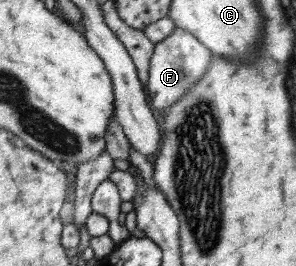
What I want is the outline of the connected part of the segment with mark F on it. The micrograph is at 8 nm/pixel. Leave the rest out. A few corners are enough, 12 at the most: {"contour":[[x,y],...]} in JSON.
{"contour":[[177,27],[156,42],[144,86],[161,115],[205,74],[211,56]]}

